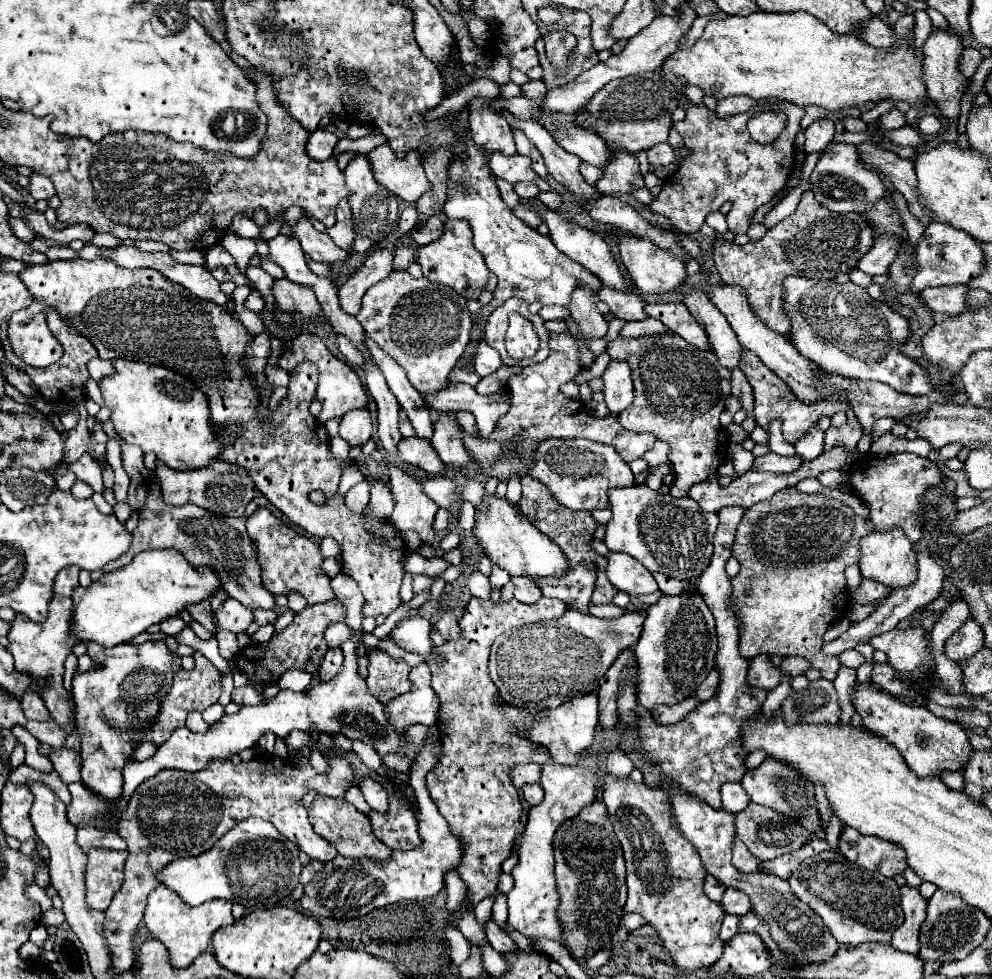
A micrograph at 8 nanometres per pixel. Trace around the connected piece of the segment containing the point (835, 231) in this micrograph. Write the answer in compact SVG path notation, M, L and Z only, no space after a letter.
M811 190L801 194L797 210L781 220L775 228L767 230L761 240L749 240L743 246L735 242L715 240L713 242L713 260L719 272L719 278L725 284L739 284L747 290L751 308L761 316L761 320L777 334L789 334L789 318L781 310L783 288L781 282L785 276L799 274L805 278L833 278L839 272L849 272L855 268L857 260L873 246L875 232L865 222L861 214L835 214L821 208Z

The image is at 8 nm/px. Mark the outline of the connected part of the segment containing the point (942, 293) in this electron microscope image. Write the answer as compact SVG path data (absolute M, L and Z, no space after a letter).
M937 286L921 290L921 298L933 312L943 314L961 314L967 306L967 286Z

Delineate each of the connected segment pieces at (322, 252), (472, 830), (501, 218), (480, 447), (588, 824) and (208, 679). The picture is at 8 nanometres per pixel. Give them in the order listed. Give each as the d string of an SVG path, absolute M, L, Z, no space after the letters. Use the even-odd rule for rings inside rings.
M301 216L295 224L291 224L291 232L293 232L293 238L299 240L303 252L309 254L311 260L315 260L315 262L335 264L335 262L347 260L347 256L349 256L345 250L337 248L325 232L315 230L311 220L305 216Z
M471 598L459 622L461 636L433 647L432 657L441 656L442 664L436 665L432 659L426 662L433 676L431 686L441 700L437 728L443 750L439 766L433 768L425 778L425 786L431 800L447 820L451 832L461 836L461 842L465 844L457 870L469 888L469 902L473 904L497 890L501 864L511 854L515 836L519 832L521 798L507 776L509 768L519 762L551 762L545 748L537 748L529 740L507 734L505 730L493 730L501 724L501 710L497 704L493 704L501 700L501 696L489 678L489 650L493 640L505 630L559 618L565 614L565 610L567 606L561 604L561 600L551 598L541 598L535 604L521 604L517 600L495 604L491 600Z
M457 116L449 122L443 118L445 126L455 134L455 140L451 144L453 160L449 164L449 178L447 178L447 202L443 206L443 214L447 218L455 220L467 220L473 234L475 234L475 248L483 254L487 268L497 276L499 284L495 290L495 298L481 308L483 320L479 322L479 330L483 332L483 324L487 322L487 316L501 306L511 296L517 296L525 302L541 300L541 304L559 304L569 306L571 292L579 282L589 284L595 292L601 288L601 280L593 276L587 268L577 264L575 260L569 260L563 252L555 248L549 236L541 236L537 230L531 230L527 224L523 224L509 208L505 208L505 202L501 200L499 188L493 180L491 170L487 168L487 152L473 144L469 130L465 130Z
M551 334L549 358L541 364L531 364L509 378L507 392L511 396L511 408L497 422L495 432L489 438L479 436L479 432L475 432L473 436L463 432L463 444L479 460L483 474L495 476L499 480L509 480L511 472L525 476L533 460L535 444L547 438L589 438L593 442L609 444L629 464L653 448L653 434L637 434L625 430L611 414L605 418L595 418L583 402L571 400L561 392L561 386L575 380L575 376L581 372L581 364L577 364L575 344L577 340L571 334Z
M593 802L585 806L579 816L563 822L555 834L553 846L555 878L561 896L559 918L563 922L563 944L575 960L581 960L611 944L611 936L621 924L623 904L627 900L625 860L605 804Z
M193 652L193 660L195 660L195 670L187 672L187 670L179 670L175 674L175 680L173 680L173 686L167 694L167 700L161 704L161 710L159 710L159 716L155 718L155 724L153 728L149 728L145 732L145 736L141 738L141 742L155 742L155 744L163 744L169 740L171 732L185 726L185 718L191 710L205 710L209 708L211 704L219 702L219 696L221 696L221 676L219 676L219 670L201 654L201 652Z

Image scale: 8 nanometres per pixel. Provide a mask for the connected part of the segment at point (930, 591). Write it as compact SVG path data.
M925 552L919 556L919 578L913 586L909 588L899 588L899 590L893 590L891 596L881 604L881 608L877 608L869 618L857 622L857 624L851 624L849 630L845 634L841 634L837 640L829 642L829 644L823 644L823 654L829 654L829 656L839 656L843 650L849 650L849 648L855 648L857 644L861 642L869 642L873 636L879 636L883 632L889 632L893 630L903 618L911 616L915 610L927 606L929 602L933 602L937 596L939 596L939 590L941 590L941 582L943 582L943 568L931 558L927 556Z

